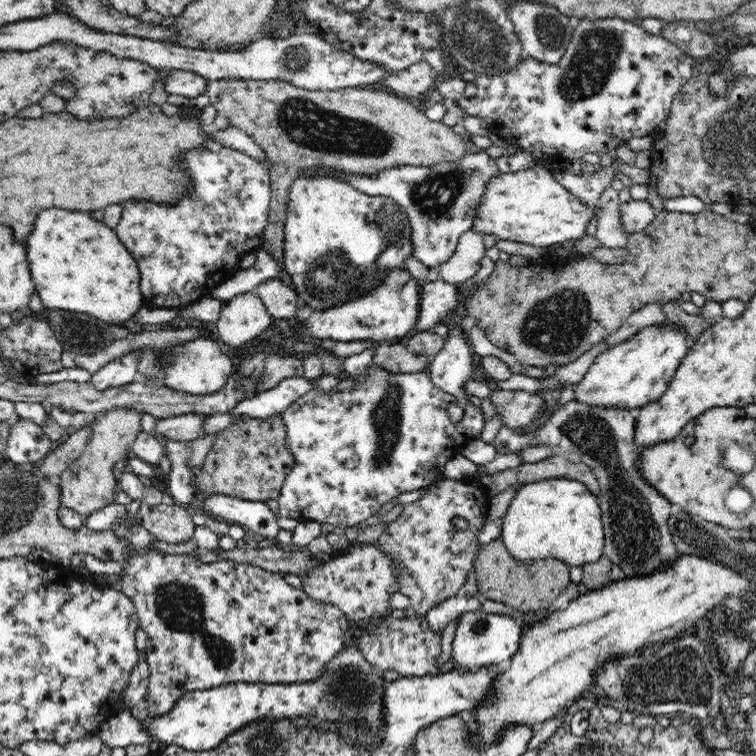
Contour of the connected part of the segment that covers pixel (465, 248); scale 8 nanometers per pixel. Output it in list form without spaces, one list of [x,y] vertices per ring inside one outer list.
[[[471,230],[464,232],[460,236],[456,250],[450,260],[437,267],[437,278],[452,284],[468,280],[476,274],[485,252],[482,234]]]

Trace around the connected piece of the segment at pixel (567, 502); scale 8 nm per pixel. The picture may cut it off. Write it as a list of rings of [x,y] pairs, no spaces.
[[[552,478],[526,484],[516,490],[512,502],[508,505],[508,510],[502,519],[499,538],[502,539],[504,549],[522,565],[553,558],[554,560],[560,560],[570,568],[596,562],[602,556],[605,542],[603,529],[604,524],[602,523],[598,500],[593,494],[590,494],[586,486],[577,480]]]

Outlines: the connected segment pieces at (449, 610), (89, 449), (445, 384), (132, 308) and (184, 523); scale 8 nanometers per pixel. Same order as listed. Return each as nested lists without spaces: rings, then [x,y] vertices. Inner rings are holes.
[[[461,593],[454,598],[448,598],[446,602],[434,606],[430,612],[425,614],[429,629],[436,635],[442,634],[442,631],[450,622],[454,622],[460,614],[466,611],[482,608],[478,601],[473,597],[467,597]]]
[[[112,407],[107,411],[89,416],[91,435],[82,456],[74,460],[62,474],[59,474],[60,503],[82,516],[90,516],[94,510],[114,503],[112,496],[118,489],[115,464],[126,459],[132,441],[141,433],[142,415],[138,409]]]
[[[460,317],[447,323],[448,332],[445,345],[435,357],[431,358],[431,381],[442,390],[466,400],[462,386],[471,378],[473,350],[468,342],[467,333],[462,329]]]
[[[46,208],[38,212],[34,228],[28,234],[25,251],[34,293],[38,295],[44,308],[84,312],[104,320],[106,324],[120,325],[130,323],[130,318],[144,304],[139,291],[140,275],[134,257],[125,249],[115,232],[106,228],[102,222],[96,222],[88,213],[66,212],[60,208]]]
[[[143,502],[134,514],[134,523],[144,527],[154,539],[171,544],[193,540],[196,528],[192,516],[175,504],[155,507]]]

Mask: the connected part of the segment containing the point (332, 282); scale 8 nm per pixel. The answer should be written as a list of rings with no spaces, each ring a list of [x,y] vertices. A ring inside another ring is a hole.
[[[297,177],[288,192],[283,244],[283,270],[291,278],[296,295],[302,304],[310,305],[314,311],[324,311],[342,303],[348,303],[364,294],[370,294],[380,286],[382,272],[376,262],[366,266],[354,266],[342,256],[342,248],[348,248],[348,220],[366,219],[378,224],[385,248],[398,244],[408,236],[410,256],[414,255],[410,240],[410,224],[406,212],[394,199],[380,195],[368,195],[348,182],[334,181],[328,177]]]

